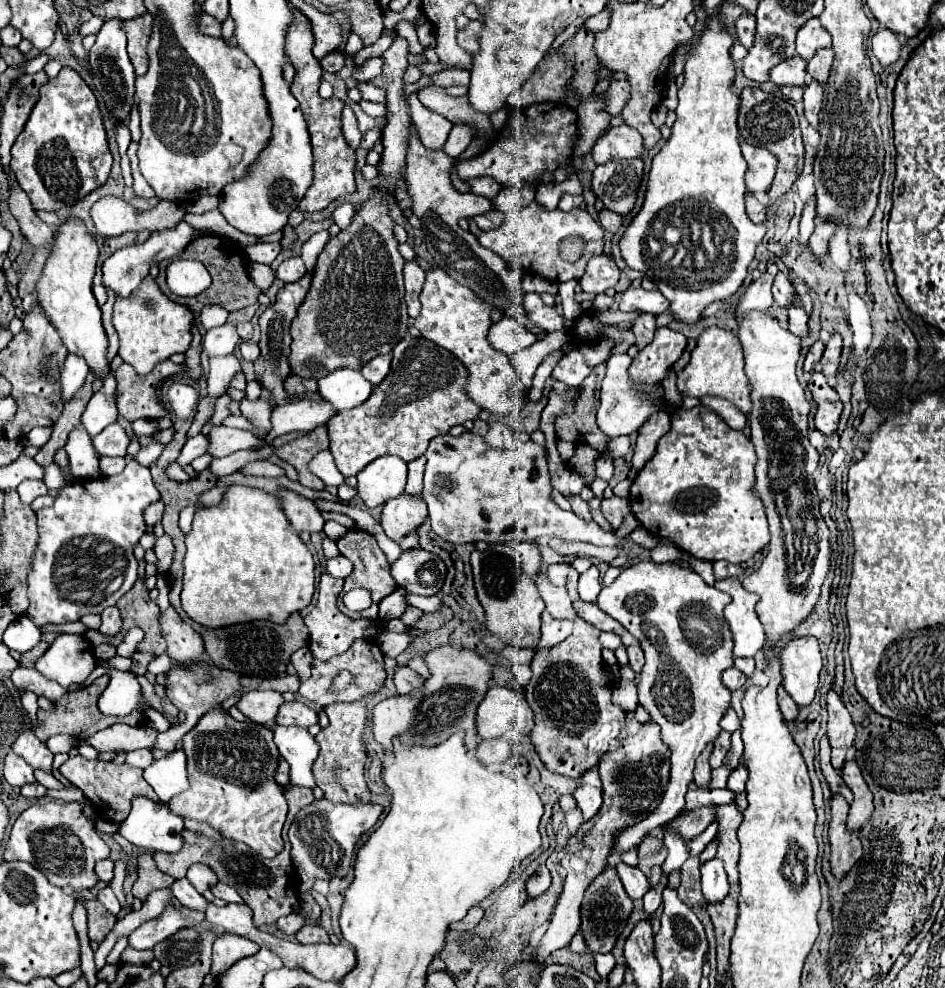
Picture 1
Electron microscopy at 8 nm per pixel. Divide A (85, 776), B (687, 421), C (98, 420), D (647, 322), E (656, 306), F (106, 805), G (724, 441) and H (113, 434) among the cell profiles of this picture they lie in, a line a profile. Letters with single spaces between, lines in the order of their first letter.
A F
B G
C
D
E
H

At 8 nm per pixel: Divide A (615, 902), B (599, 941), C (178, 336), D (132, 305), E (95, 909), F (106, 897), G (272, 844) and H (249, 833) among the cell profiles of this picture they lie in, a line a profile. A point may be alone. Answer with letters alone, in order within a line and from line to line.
A B
C D
E
F
G H

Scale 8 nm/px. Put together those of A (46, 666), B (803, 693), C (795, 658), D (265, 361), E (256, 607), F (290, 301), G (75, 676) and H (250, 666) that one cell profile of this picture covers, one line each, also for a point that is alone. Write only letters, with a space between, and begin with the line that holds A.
A G
B C
D F
E
H

